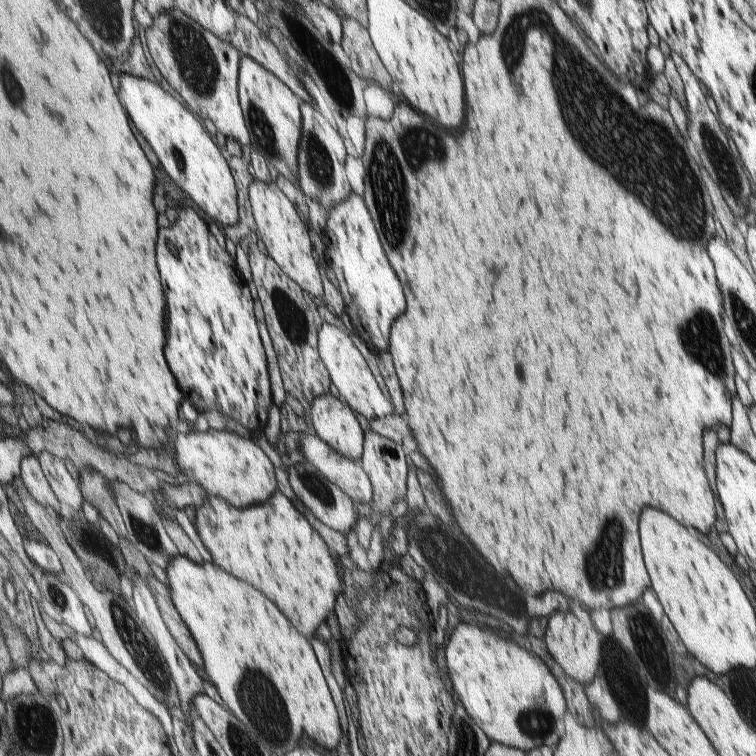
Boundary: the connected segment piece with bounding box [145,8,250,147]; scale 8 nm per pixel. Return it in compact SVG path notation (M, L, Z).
M176 8L153 17L152 26L145 30L145 35L150 56L156 67L168 84L187 101L188 108L191 108L193 113L204 116L204 120L206 118L209 122L212 120L216 130L220 130L226 138L231 138L242 147L248 146L250 142L248 130L246 130L246 122L242 118L242 110L238 104L238 60L240 60L238 49L231 44L226 44L215 33L208 32L208 29L202 28L200 24L192 20L192 17L186 16Z

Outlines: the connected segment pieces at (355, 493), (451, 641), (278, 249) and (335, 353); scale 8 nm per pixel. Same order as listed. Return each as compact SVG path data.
M317 434L301 436L301 452L327 480L336 484L354 502L372 503L373 486L361 462L354 462L320 440Z
M459 623L453 631L450 638L448 638L448 645L444 648L445 658L447 660L446 666L448 668L448 675L452 682L454 692L460 700L460 704L466 708L468 716L482 728L484 734L491 740L491 742L498 742L498 744L504 744L504 746L510 746L510 748L516 748L516 750L522 750L522 752L530 752L534 748L540 748L540 746L558 746L560 738L564 736L565 729L567 728L566 721L564 720L564 714L566 714L566 700L564 700L564 694L560 690L560 684L556 682L554 674L548 670L548 666L534 654L530 654L528 650L521 648L516 642L511 640L505 640L500 638L492 631L488 629L480 629L477 624L474 623Z
M255 178L249 188L249 204L252 206L253 217L256 223L256 232L262 239L268 256L280 266L280 270L294 280L313 298L318 300L324 294L322 279L320 274L320 263L316 263L312 255L312 242L308 234L308 228L302 222L300 214L282 190L272 181L265 184Z
M324 321L318 332L318 350L332 384L336 386L341 400L348 404L348 408L356 409L358 414L362 414L369 421L389 417L394 412L390 400L380 390L364 356L342 328Z

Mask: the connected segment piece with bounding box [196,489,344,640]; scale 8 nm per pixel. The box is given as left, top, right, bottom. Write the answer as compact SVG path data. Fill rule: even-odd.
M278 489L264 504L244 508L234 508L224 498L209 495L205 504L196 507L196 532L216 566L232 573L232 576L240 576L242 580L256 584L260 592L268 592L268 596L272 596L272 600L276 600L276 604L280 604L280 608L284 608L284 612L292 616L292 624L300 624L301 633L308 636L308 640L314 638L318 624L322 624L324 618L328 618L328 612L334 610L338 594L342 594L344 590L330 548L326 546L322 536L310 526L310 522Z

